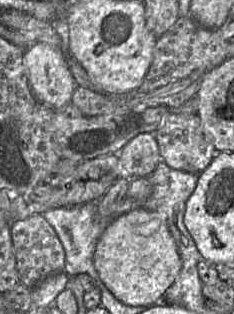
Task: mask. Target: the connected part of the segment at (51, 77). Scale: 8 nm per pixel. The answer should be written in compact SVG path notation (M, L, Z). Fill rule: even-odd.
M35 43L24 52L24 64L35 97L60 110L71 104L76 82L61 48Z

